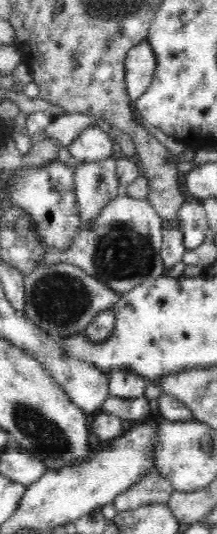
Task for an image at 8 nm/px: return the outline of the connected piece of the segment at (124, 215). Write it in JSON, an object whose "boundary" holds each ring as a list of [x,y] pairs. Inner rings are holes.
{"boundary":[[[121,194],[111,200],[93,219],[86,229],[78,232],[75,242],[65,250],[47,250],[39,265],[73,264],[87,275],[117,292],[125,295],[143,282],[157,280],[165,272],[161,258],[162,230],[164,222],[147,200],[138,200]]]}

